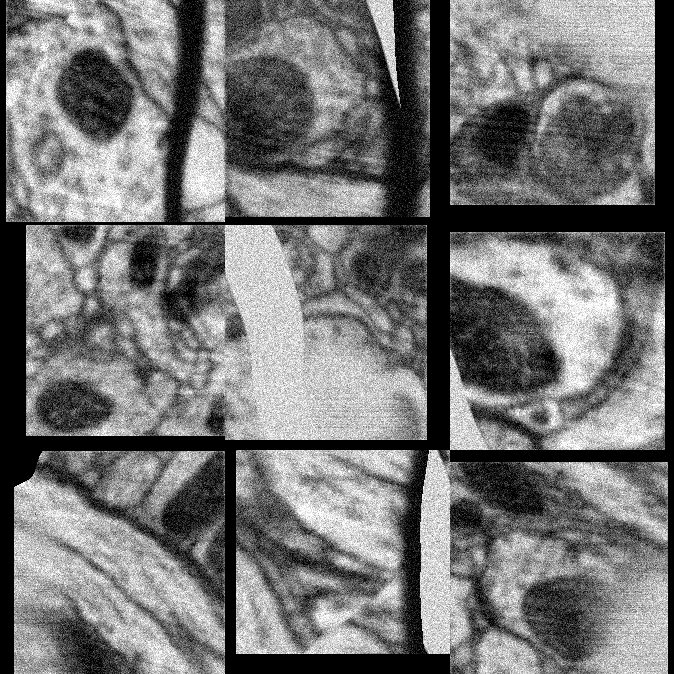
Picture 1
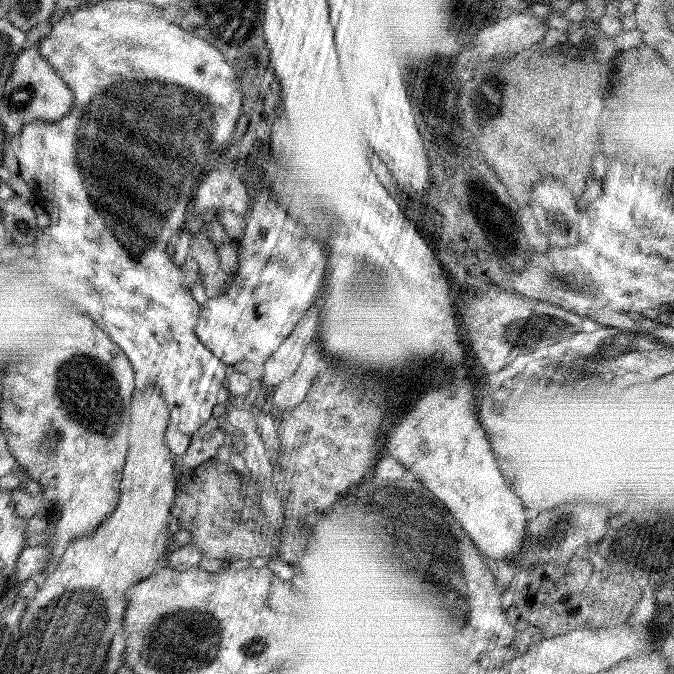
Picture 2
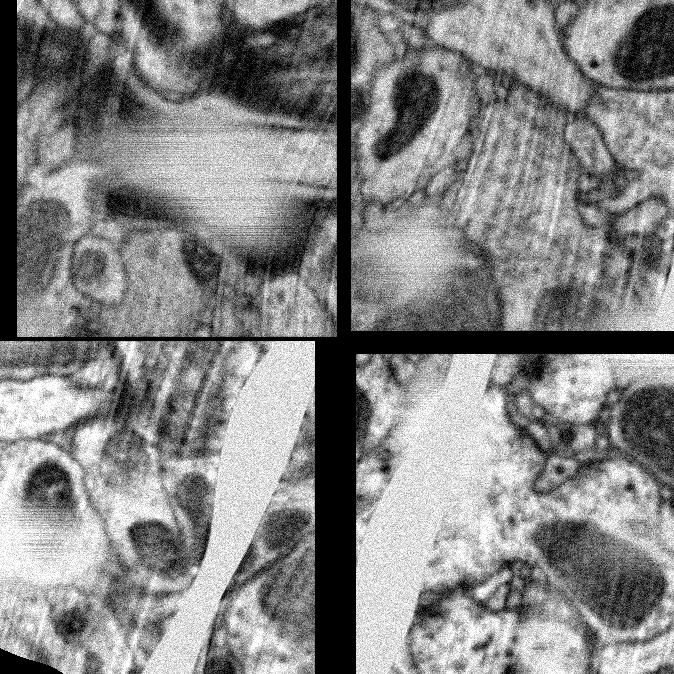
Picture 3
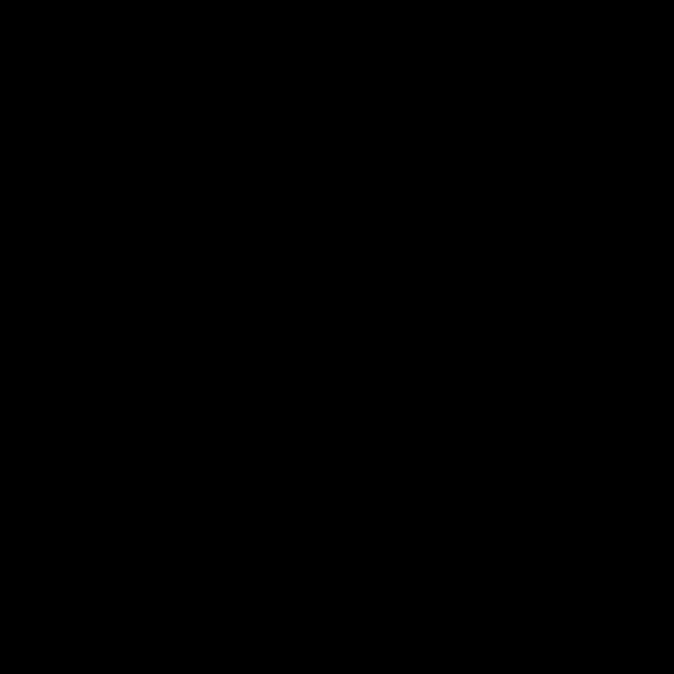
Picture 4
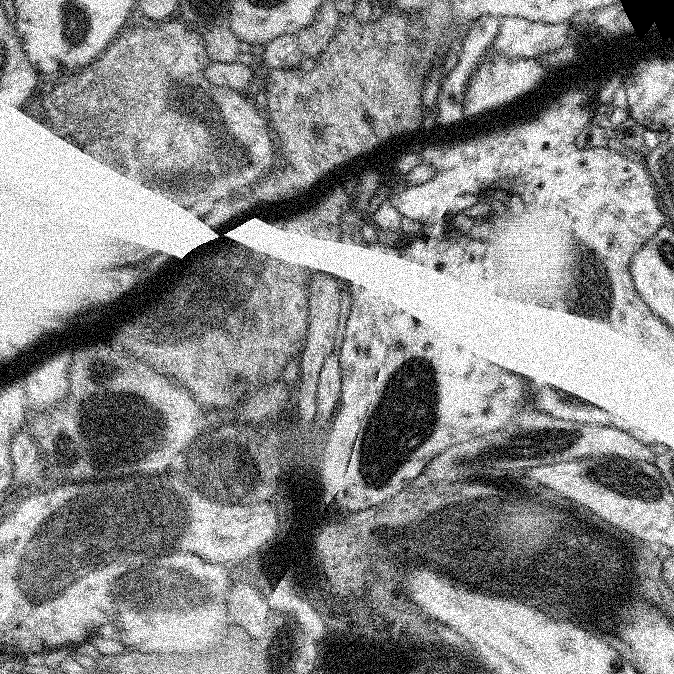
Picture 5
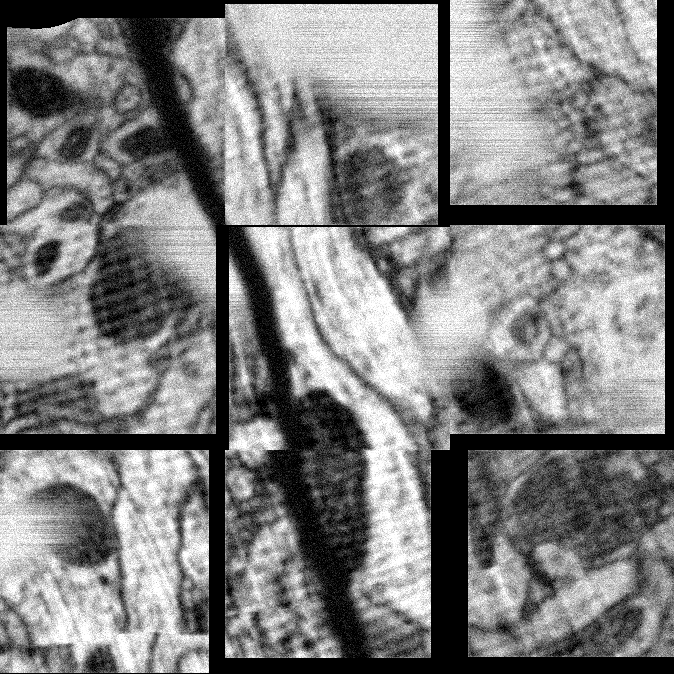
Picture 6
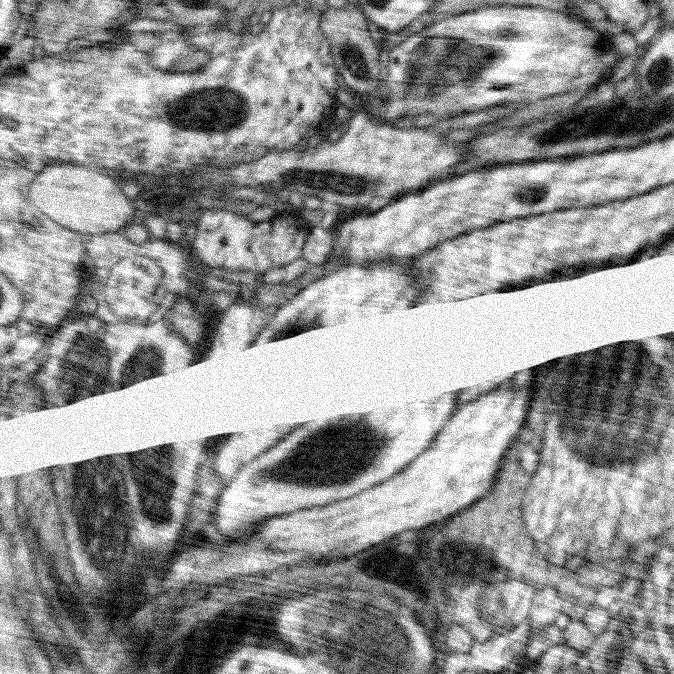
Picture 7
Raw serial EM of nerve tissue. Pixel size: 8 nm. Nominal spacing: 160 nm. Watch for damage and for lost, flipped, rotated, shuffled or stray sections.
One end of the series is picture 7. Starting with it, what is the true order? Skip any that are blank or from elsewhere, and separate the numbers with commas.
7, 1, 6, 2, 3, 5

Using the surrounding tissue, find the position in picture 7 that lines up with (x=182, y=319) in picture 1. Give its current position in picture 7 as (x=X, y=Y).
(x=295, y=43)

